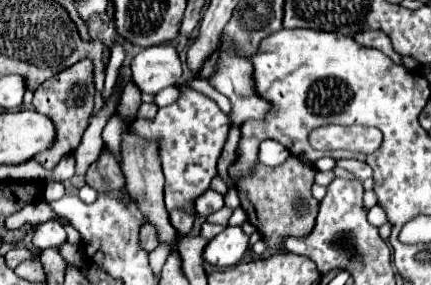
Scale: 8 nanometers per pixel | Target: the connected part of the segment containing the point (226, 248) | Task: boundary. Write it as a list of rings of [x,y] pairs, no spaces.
[[[227,225],[215,239],[209,241],[203,257],[215,267],[233,267],[245,255],[247,243],[249,237],[239,225]]]

